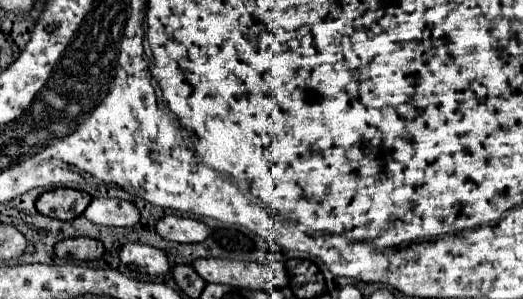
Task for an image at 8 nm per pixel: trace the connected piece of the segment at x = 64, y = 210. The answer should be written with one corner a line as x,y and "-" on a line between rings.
57,188
41,194
35,206
43,216
57,218
57,220
73,220
85,212
89,202
91,202
91,196
87,192

